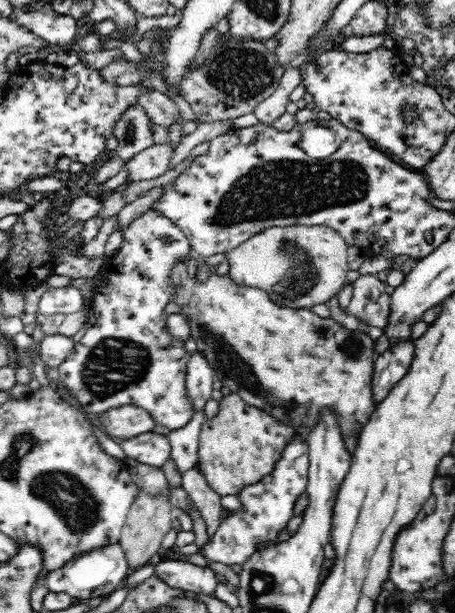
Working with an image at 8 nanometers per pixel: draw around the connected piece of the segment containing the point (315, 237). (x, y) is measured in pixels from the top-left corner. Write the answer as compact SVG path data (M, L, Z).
M274 226L254 234L229 252L229 274L238 284L266 289L269 297L282 306L312 309L316 304L328 303L345 285L348 274L346 250L349 246L334 231L326 226Z

